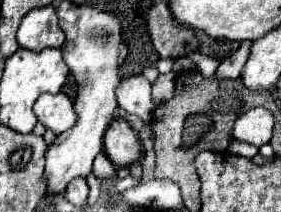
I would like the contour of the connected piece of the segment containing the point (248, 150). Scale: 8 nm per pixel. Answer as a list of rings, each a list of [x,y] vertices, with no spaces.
[[[232,140],[228,152],[236,154],[236,156],[244,156],[244,158],[254,158],[258,154],[258,148],[252,146],[252,144],[246,144],[246,142],[240,142],[240,140]]]

